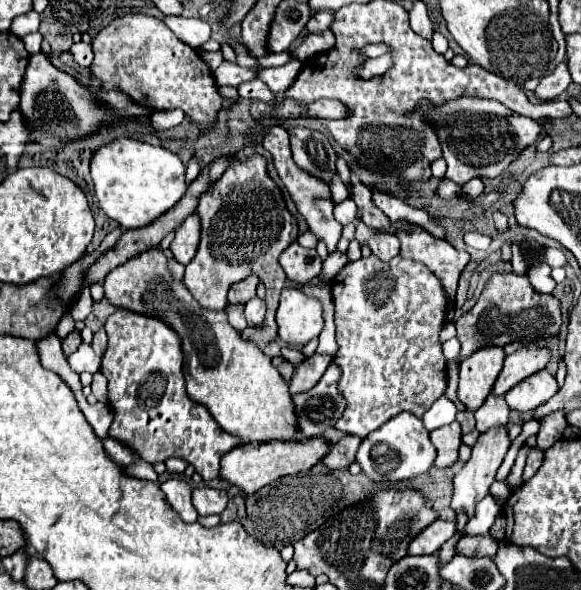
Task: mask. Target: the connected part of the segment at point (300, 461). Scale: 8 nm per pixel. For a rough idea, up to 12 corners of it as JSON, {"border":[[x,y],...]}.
{"border":[[326,437],[240,445],[220,477],[246,495],[328,453]]}

